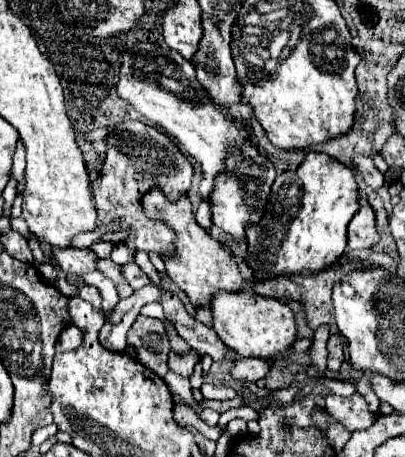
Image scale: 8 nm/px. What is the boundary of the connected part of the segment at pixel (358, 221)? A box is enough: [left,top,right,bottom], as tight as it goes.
[348,193,380,249]

